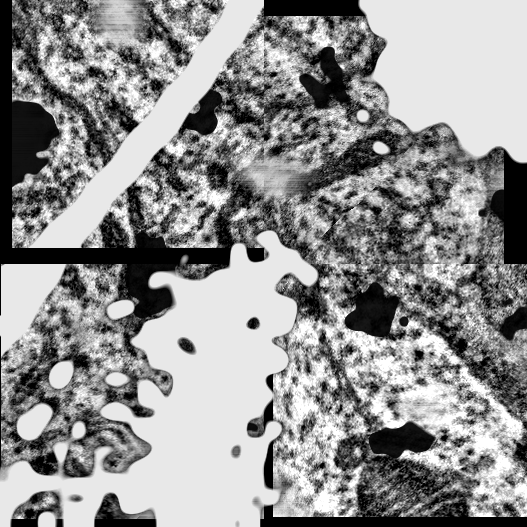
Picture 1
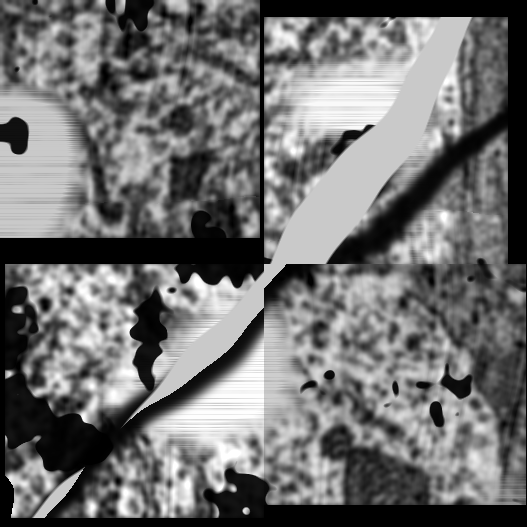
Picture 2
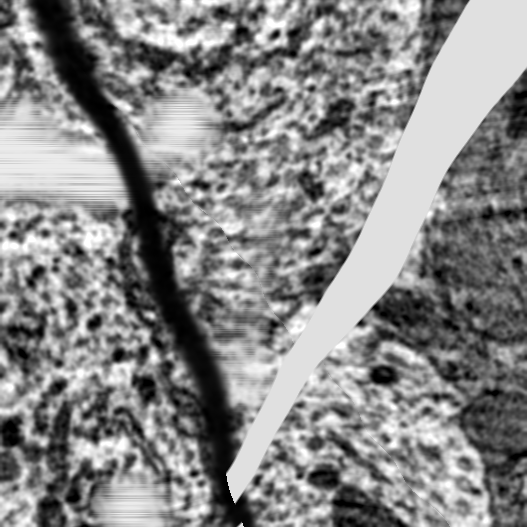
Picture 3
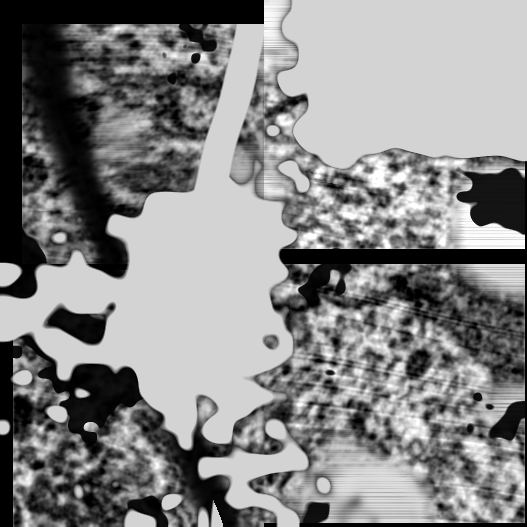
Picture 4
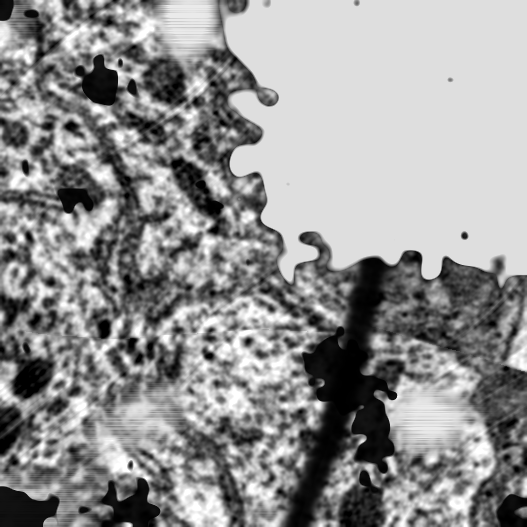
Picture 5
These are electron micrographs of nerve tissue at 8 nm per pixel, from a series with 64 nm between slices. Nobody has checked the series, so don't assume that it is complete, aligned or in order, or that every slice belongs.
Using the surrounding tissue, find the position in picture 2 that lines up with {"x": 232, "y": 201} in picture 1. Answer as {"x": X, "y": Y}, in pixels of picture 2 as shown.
{"x": 195, "y": 160}

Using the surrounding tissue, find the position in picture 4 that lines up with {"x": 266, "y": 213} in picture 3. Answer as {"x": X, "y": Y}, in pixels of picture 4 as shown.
{"x": 337, "y": 204}

